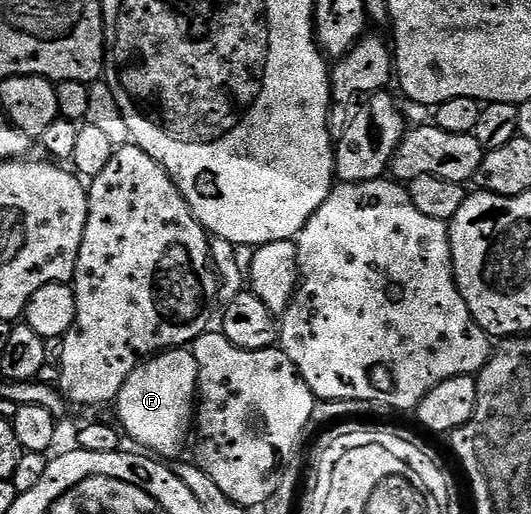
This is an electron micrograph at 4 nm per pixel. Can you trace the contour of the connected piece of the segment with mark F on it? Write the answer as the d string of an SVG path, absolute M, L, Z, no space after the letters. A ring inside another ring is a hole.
M168 349L142 360L129 373L117 400L126 438L136 439L141 446L148 447L143 449L159 457L177 454L187 439L187 430L193 427L198 390L199 363L194 350Z

